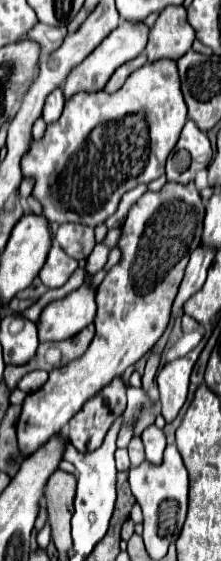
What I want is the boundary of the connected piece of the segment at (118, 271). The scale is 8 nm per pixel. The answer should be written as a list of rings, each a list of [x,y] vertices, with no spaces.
[[[167,183],[161,191],[151,193],[147,191],[135,207],[131,207],[127,221],[123,225],[123,235],[117,247],[123,251],[121,261],[107,273],[107,277],[97,287],[97,317],[95,317],[95,339],[91,341],[87,353],[81,359],[71,361],[69,365],[55,369],[49,373],[49,381],[35,393],[29,393],[23,411],[17,423],[17,441],[23,453],[31,455],[41,445],[45,445],[55,433],[59,433],[69,419],[85,405],[85,401],[103,389],[115,375],[123,375],[129,365],[139,361],[163,335],[169,323],[171,303],[175,299],[175,291],[183,279],[183,271],[187,267],[189,255],[199,247],[199,235],[203,231],[203,215],[205,207],[193,183],[179,185]]]

